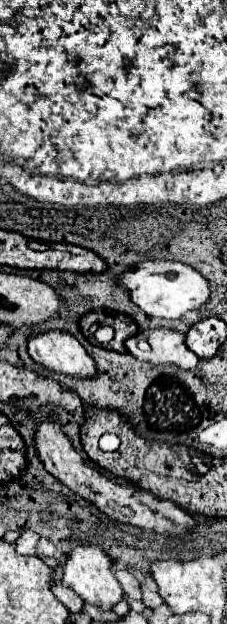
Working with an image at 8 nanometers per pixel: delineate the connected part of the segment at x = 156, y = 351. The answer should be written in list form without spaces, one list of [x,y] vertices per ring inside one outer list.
[[[166,328],[148,330],[148,344],[152,346],[150,352],[142,352],[138,348],[138,338],[126,340],[126,348],[132,356],[136,356],[140,362],[150,364],[172,364],[182,370],[194,370],[198,364],[198,356],[186,348],[186,336],[180,332],[170,332]]]

